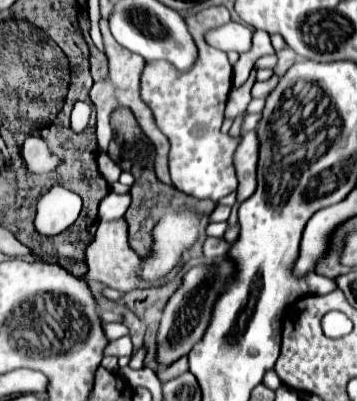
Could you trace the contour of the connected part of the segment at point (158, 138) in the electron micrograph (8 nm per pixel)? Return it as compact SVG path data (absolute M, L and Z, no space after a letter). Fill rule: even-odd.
M101 18L101 20L99 20L99 26L101 26L103 42L105 42L105 54L107 54L107 58L109 58L109 74L107 74L107 78L95 82L93 88L91 88L91 102L95 104L95 110L97 110L95 134L98 150L100 153L107 153L110 141L114 137L114 132L110 125L111 112L113 112L117 106L127 106L127 108L131 108L131 112L135 114L135 118L137 118L141 130L143 130L143 132L149 136L149 140L155 144L155 150L157 150L155 168L157 168L159 180L163 180L163 184L173 184L173 182L171 182L171 176L169 176L169 140L167 140L167 136L157 128L151 108L141 100L141 74L143 74L143 68L145 68L147 62L145 62L141 56L137 56L137 54L129 52L127 48L123 48L123 46L111 36L109 20Z

